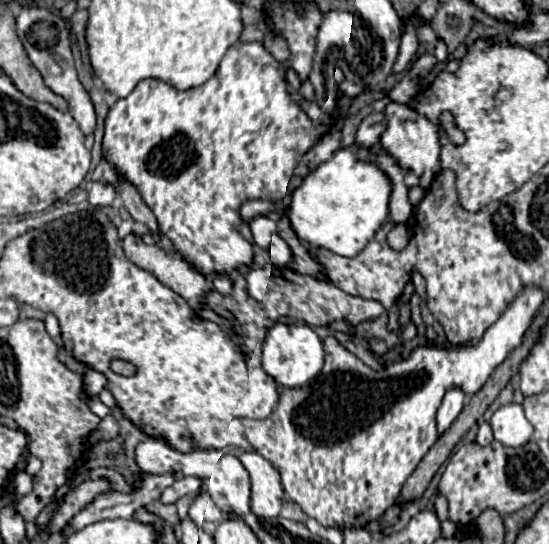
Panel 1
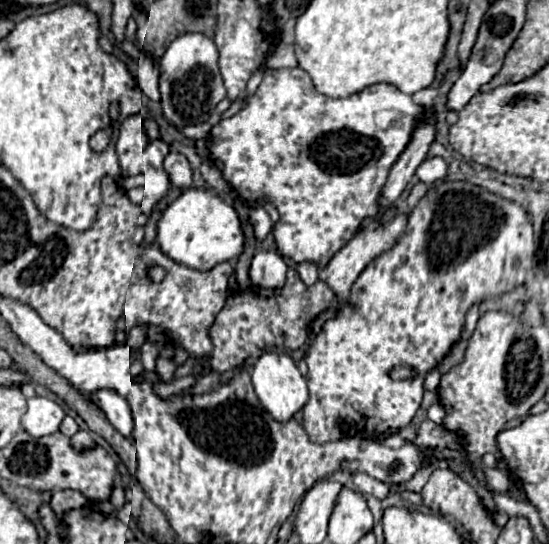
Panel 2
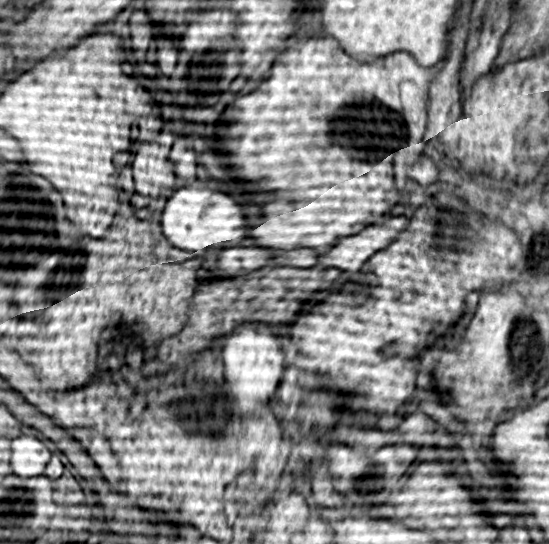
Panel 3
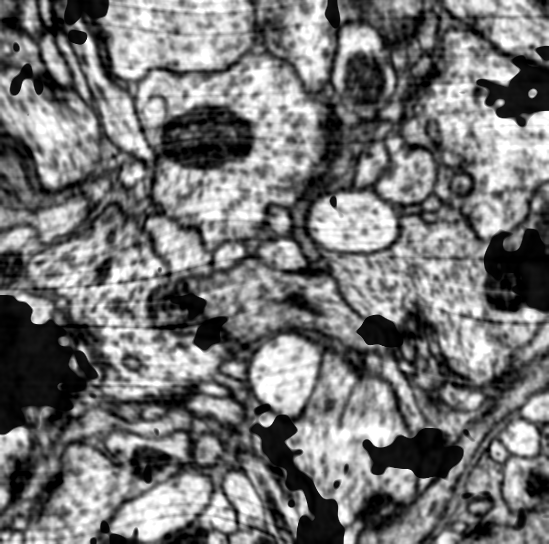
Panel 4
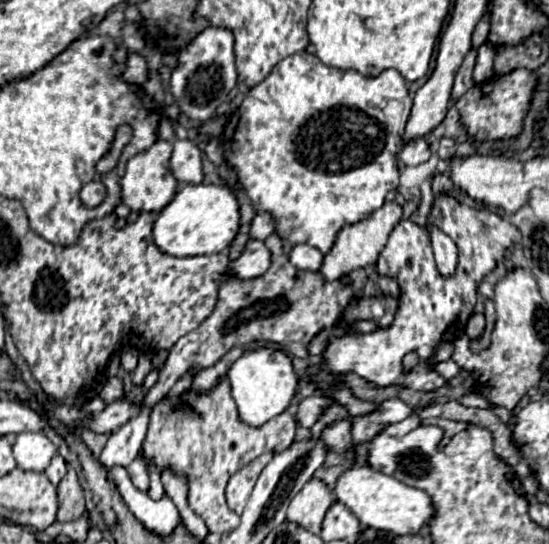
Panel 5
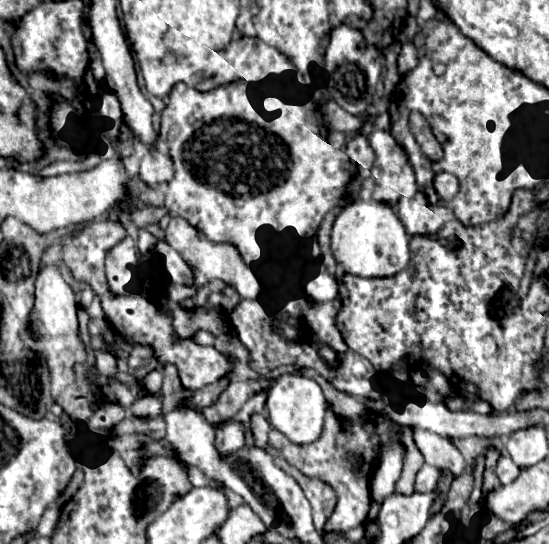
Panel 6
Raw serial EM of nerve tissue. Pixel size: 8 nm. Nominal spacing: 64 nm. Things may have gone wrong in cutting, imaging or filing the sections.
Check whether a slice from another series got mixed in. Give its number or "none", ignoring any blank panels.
none

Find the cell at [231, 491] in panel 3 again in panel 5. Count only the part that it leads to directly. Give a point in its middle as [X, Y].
[239, 487]

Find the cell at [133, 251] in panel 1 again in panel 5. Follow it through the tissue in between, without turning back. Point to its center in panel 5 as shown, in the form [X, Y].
[359, 246]

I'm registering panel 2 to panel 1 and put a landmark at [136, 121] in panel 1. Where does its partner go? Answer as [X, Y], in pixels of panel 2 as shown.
[396, 114]

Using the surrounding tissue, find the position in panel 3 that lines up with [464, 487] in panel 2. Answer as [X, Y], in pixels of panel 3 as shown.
[453, 491]

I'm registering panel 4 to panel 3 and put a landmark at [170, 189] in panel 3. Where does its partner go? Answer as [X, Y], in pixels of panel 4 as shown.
[384, 191]

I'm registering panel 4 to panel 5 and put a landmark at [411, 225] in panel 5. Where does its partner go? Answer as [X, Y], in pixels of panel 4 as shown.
[136, 243]

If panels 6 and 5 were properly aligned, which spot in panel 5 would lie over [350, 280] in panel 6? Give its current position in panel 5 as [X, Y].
[209, 260]

